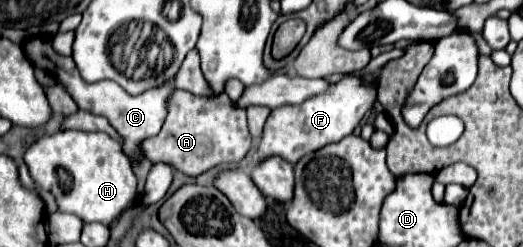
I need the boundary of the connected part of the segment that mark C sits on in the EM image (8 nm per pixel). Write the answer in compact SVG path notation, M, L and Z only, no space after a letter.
M47 35L31 37L29 41L25 41L23 51L35 67L39 67L39 69L43 69L43 71L61 79L63 87L73 95L79 109L85 109L85 111L91 111L95 115L103 115L103 117L109 119L109 123L113 125L113 129L121 137L121 149L127 157L133 157L135 161L139 161L143 157L143 151L141 151L143 139L151 137L151 135L157 135L163 121L165 121L165 103L167 103L167 97L171 95L169 83L165 83L161 87L155 87L155 89L149 89L149 91L145 91L137 97L131 97L113 81L85 83L79 77L79 71L75 69L75 63L73 63L71 57L55 57L55 53L51 53L51 39Z

